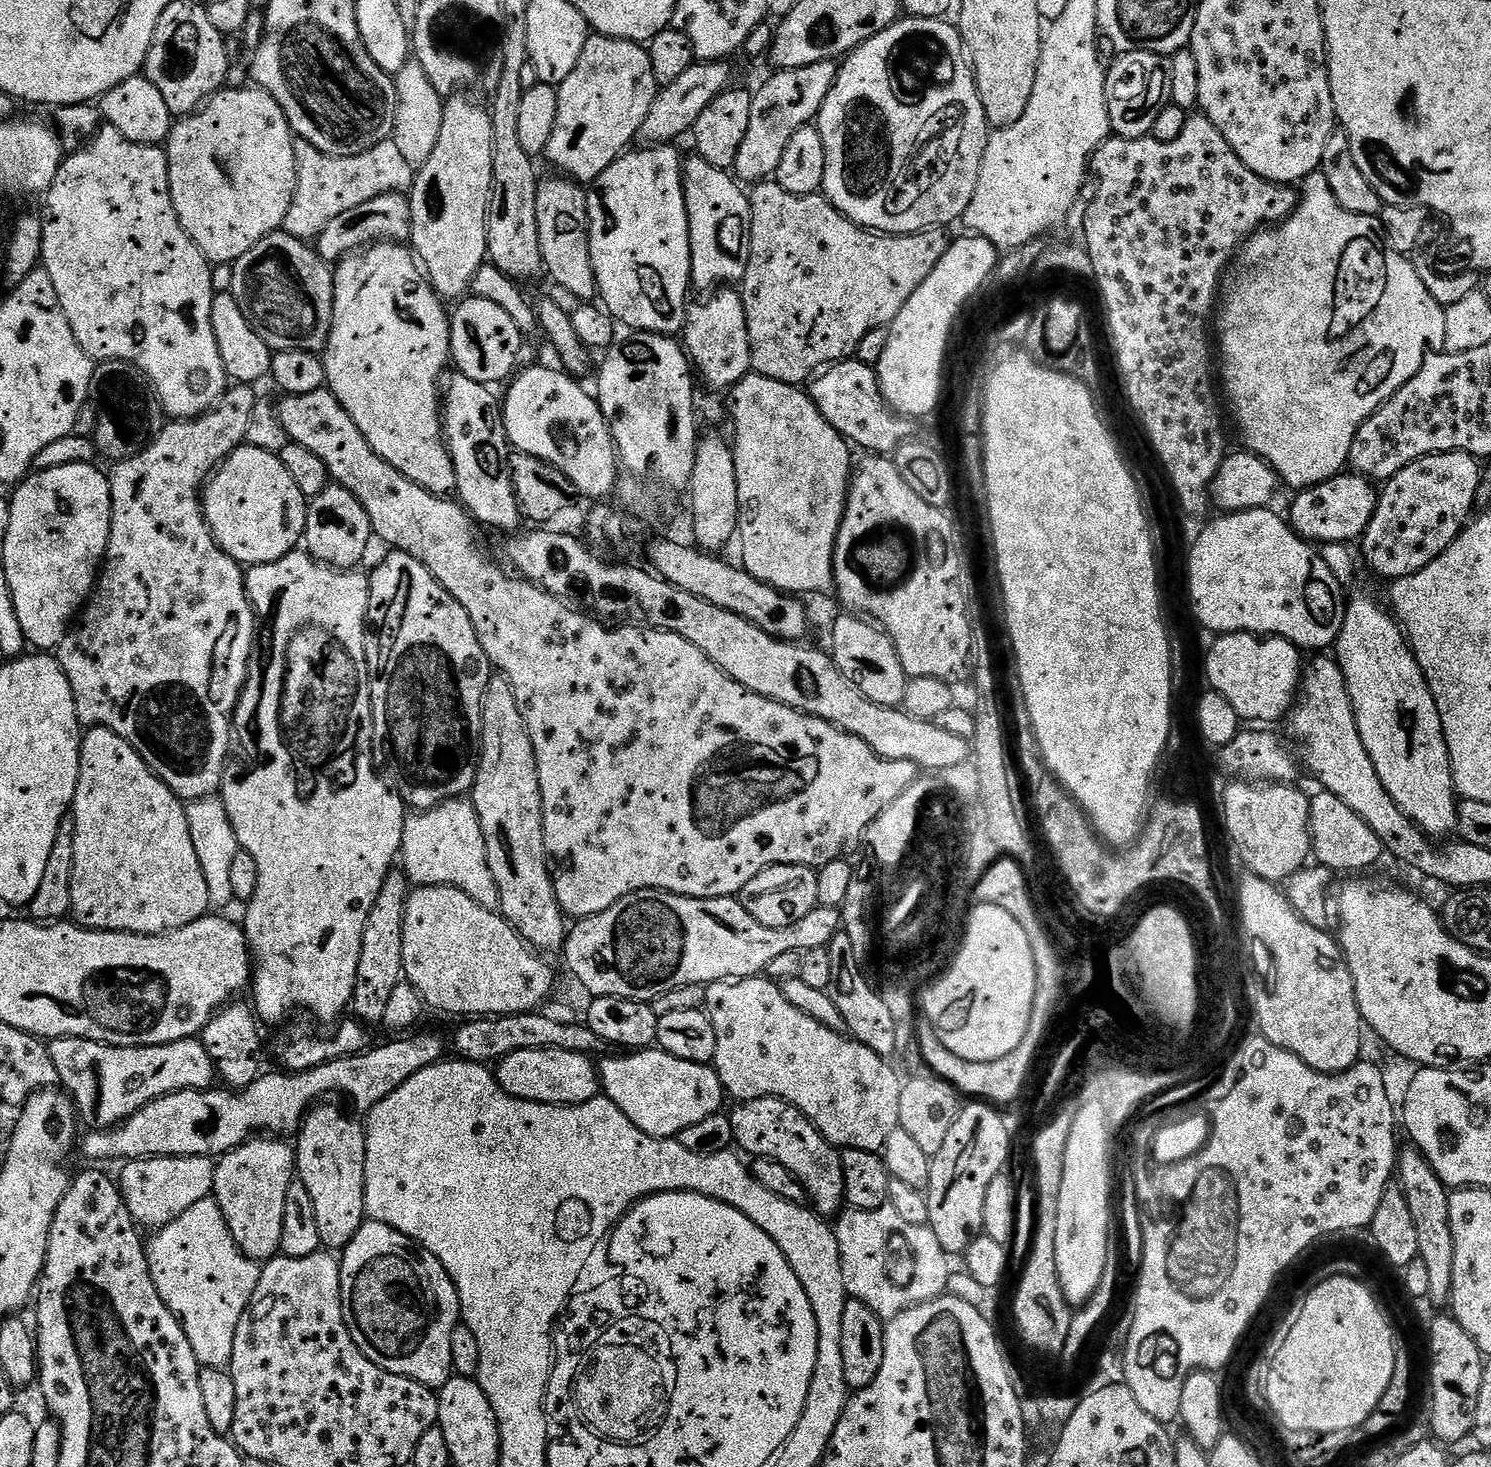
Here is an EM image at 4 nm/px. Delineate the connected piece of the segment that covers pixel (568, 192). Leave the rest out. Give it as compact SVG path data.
M552 174L549 180L541 179L538 183L538 246L542 250L544 272L552 284L563 286L570 290L574 298L582 302L592 302L597 299L596 279L594 278L594 262L590 258L590 218L588 217L588 188L585 185L568 179L563 174Z

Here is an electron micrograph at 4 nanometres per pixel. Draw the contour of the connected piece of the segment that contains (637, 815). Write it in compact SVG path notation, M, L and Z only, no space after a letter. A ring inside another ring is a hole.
M327 387L314 390L314 394L284 396L281 401L278 407L289 441L306 446L306 450L318 454L318 458L326 462L329 477L350 490L350 494L354 494L358 502L362 502L366 514L370 514L377 541L385 540L392 547L389 549L411 556L422 565L427 575L433 576L436 583L441 584L456 599L458 606L466 610L474 626L474 634L478 634L478 642L493 669L503 674L510 686L514 686L514 698L518 698L518 710L522 710L522 718L534 746L534 758L538 762L538 786L542 790L544 815L544 849L548 852L554 894L558 898L560 909L569 917L593 916L614 906L614 902L647 888L699 900L713 900L723 896L736 898L746 882L758 878L758 874L762 874L767 868L779 864L803 864L805 868L818 870L826 866L826 862L841 859L847 853L844 851L848 844L859 841L872 825L872 820L878 818L878 814L882 814L882 810L886 810L886 806L890 806L890 802L894 802L898 794L902 794L918 779L916 765L882 758L874 754L874 750L870 750L870 746L866 746L862 738L851 736L822 718L808 716L796 708L779 704L777 700L769 700L766 696L742 687L717 664L710 662L710 658L706 658L706 654L702 654L702 650L698 650L694 642L686 642L686 638L678 634L661 632L659 628L651 626L607 628L606 625L591 620L586 613L575 612L568 605L571 603L565 602L561 597L536 587L528 580L517 578L511 571L503 572L488 557L488 552L476 533L478 525L463 504L452 498L435 496L430 490L410 482L398 470L394 470L390 462L374 454L370 442L362 438L362 430L354 426L354 418L350 418L350 414L342 410L338 398L334 398Z

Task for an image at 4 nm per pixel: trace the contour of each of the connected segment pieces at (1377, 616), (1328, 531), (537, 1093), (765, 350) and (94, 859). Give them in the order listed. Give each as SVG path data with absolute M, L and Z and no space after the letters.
M1356 596L1353 600L1351 597L1347 601L1347 605L1344 625L1334 645L1334 659L1346 678L1346 690L1350 694L1350 702L1354 706L1354 718L1358 722L1358 734L1362 738L1362 746L1366 746L1366 754L1370 754L1370 762L1374 762L1374 770L1378 774L1378 778L1382 778L1382 786L1386 786L1386 794L1390 794L1390 798L1394 798L1398 810L1402 810L1402 814L1406 814L1406 818L1413 820L1429 837L1440 838L1436 836L1448 836L1451 832L1453 835L1458 828L1458 793L1452 777L1452 763L1448 753L1448 743L1442 730L1442 718L1438 706L1434 702L1434 694L1424 677L1422 666L1417 662L1416 655L1412 653L1412 646L1408 642L1403 627L1397 623L1393 613L1385 605L1384 609L1378 601L1371 600L1368 596Z
M1348 470L1318 486L1297 491L1295 496L1290 523L1303 540L1315 542L1320 546L1351 545L1352 540L1359 541L1363 537L1364 531L1374 518L1378 488L1367 476L1357 476L1355 472Z
M518 1050L495 1065L494 1075L506 1094L539 1104L581 1104L590 1102L602 1092L600 1074L593 1057L574 1054L570 1050Z
M760 182L751 189L750 199L752 201L752 225L750 226L750 262L746 266L746 274L742 281L742 295L746 314L746 326L749 330L756 328L768 339L768 344L753 343L752 346L752 372L757 376L766 378L788 378L791 377L797 385L804 386L809 383L821 370L839 364L842 360L855 357L858 346L866 334L875 328L883 328L891 325L893 318L910 302L910 294L930 278L930 270L942 262L942 254L946 254L950 243L950 236L944 228L929 228L927 232L915 232L909 236L890 236L868 231L860 228L852 220L847 220L830 201L823 195L799 196L790 194L790 190L782 190L782 186L775 182Z
M88 728L83 733L80 741L80 773L78 786L72 799L70 809L71 819L75 820L74 826L74 874L72 875L72 911L75 923L81 928L93 928L96 932L137 932L143 936L159 936L161 932L173 932L190 922L200 920L209 911L208 895L206 894L206 878L202 875L202 866L198 862L198 853L194 850L194 842L190 838L190 826L186 822L186 804L176 796L146 766L146 762L126 742L126 738L118 738L114 730L109 728Z

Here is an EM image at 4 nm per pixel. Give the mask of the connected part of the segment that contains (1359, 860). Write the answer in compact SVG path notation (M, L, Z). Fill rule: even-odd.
M1320 790L1317 796L1310 800L1310 814L1308 815L1308 833L1312 839L1312 856L1317 865L1329 868L1333 874L1352 872L1348 874L1364 874L1367 868L1372 868L1379 862L1380 856L1385 855L1382 842L1342 798Z

